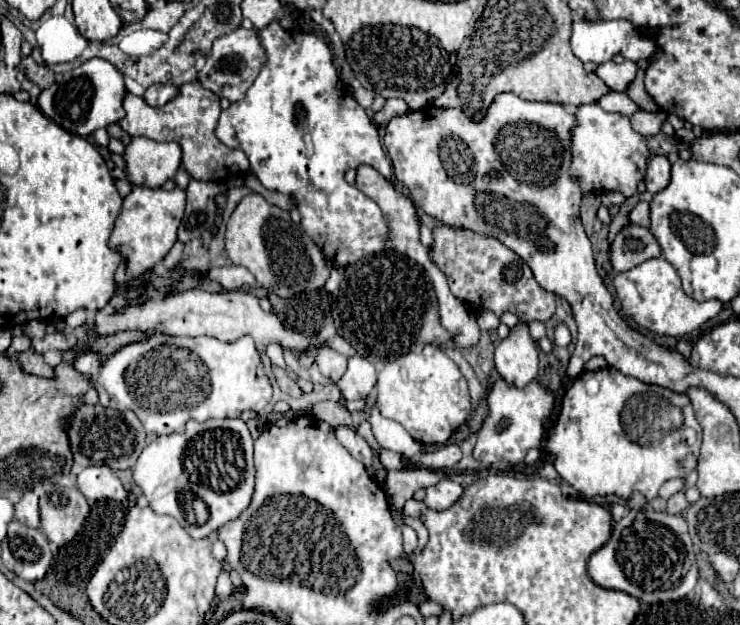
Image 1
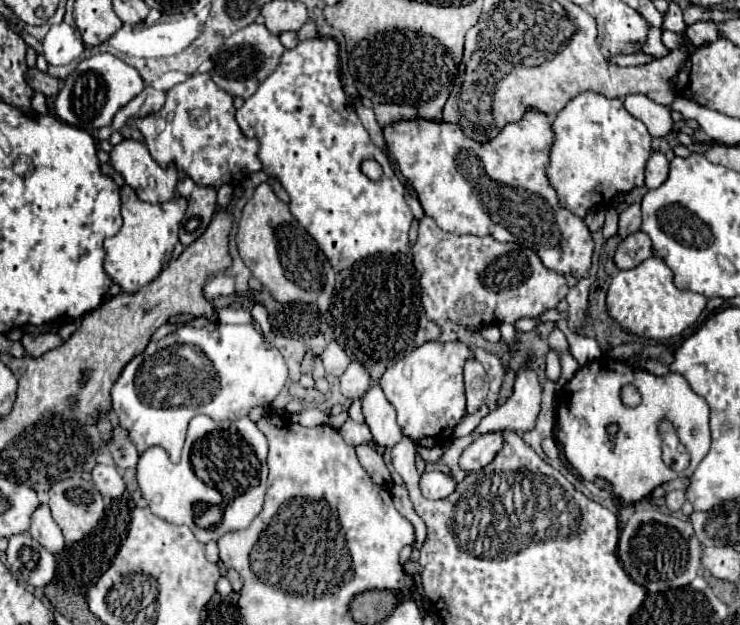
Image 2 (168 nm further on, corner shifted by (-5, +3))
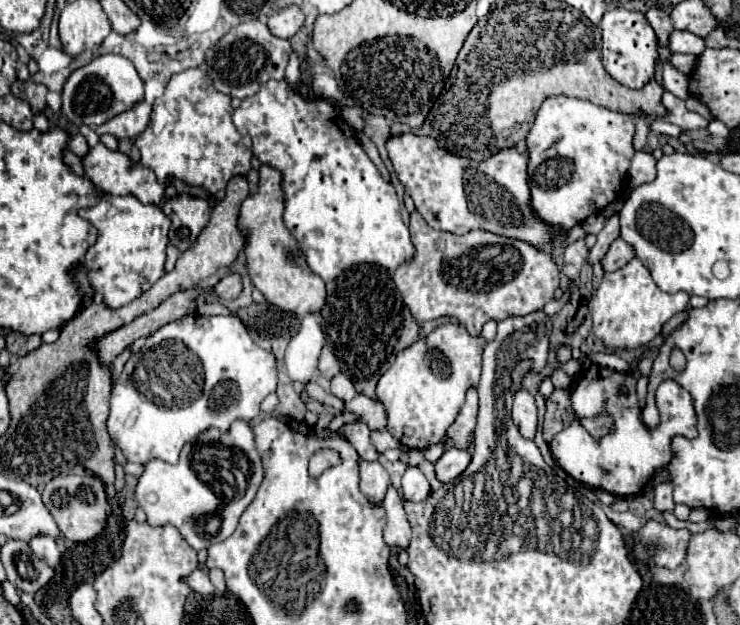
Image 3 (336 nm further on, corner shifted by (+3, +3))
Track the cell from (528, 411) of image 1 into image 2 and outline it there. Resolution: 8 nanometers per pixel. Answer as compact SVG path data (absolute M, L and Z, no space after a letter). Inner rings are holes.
M491 432L491 434L479 434L471 446L465 448L461 454L461 468L467 472L477 472L485 468L497 452L503 448L503 434L501 432Z

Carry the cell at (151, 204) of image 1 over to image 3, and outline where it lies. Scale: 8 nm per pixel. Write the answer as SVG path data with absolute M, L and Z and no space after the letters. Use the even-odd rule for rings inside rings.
M105 194L95 206L79 210L79 216L97 228L97 240L85 254L83 268L107 308L121 308L149 290L163 274L165 246L169 242L169 218L159 206L145 206L133 194Z

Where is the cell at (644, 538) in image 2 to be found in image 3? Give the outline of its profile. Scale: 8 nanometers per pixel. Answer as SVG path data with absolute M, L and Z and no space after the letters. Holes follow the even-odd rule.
M649 520L635 536L633 554L639 564L659 564L677 568L685 560L689 530L675 530L667 524Z

